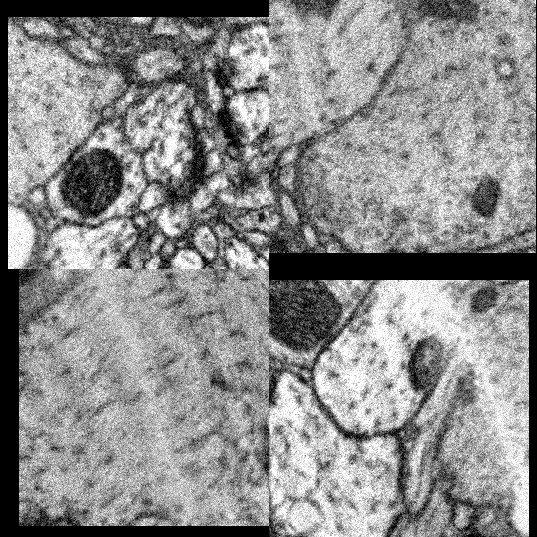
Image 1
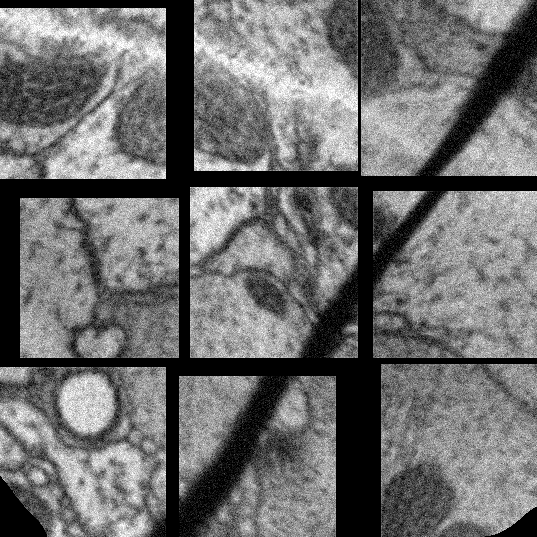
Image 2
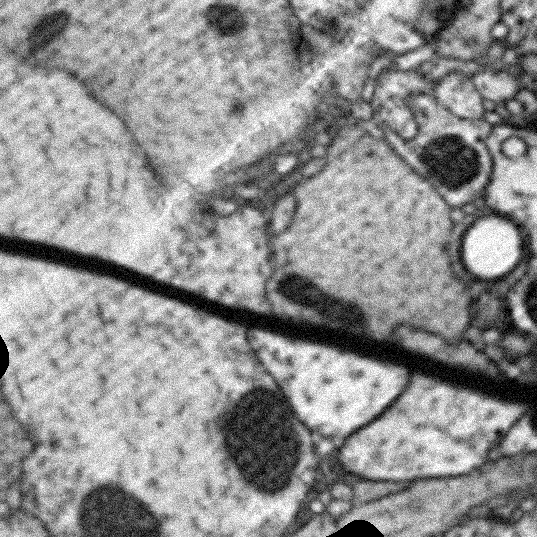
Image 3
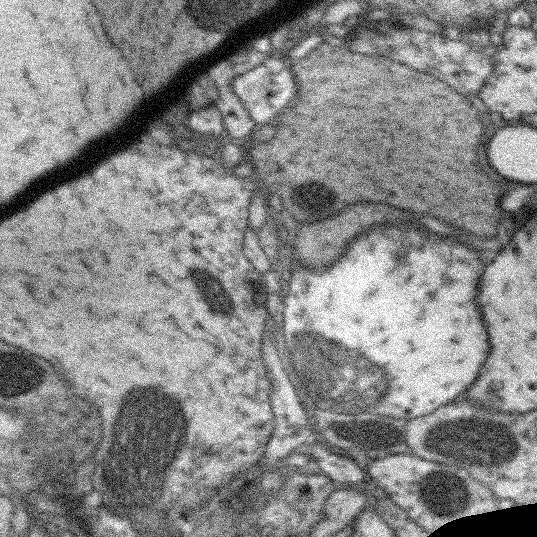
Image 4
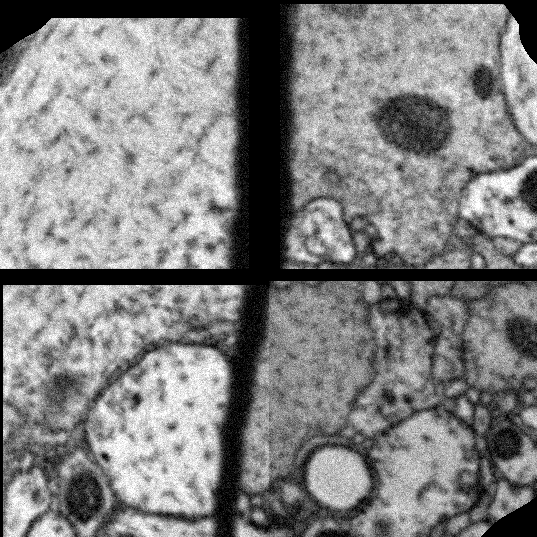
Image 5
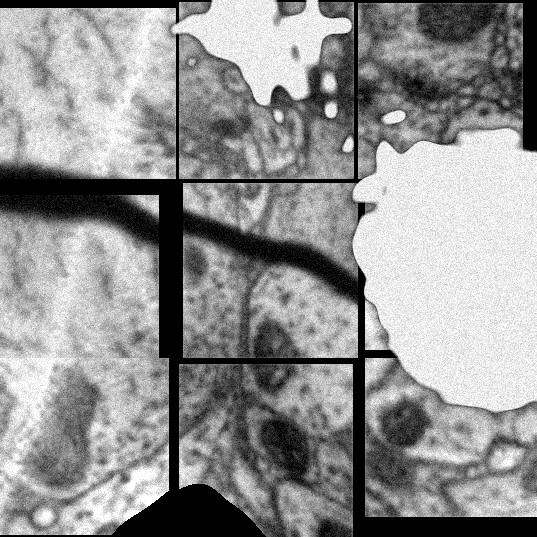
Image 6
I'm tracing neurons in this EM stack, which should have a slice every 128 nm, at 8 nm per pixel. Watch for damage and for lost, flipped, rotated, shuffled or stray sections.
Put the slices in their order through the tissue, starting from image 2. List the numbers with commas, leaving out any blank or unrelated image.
2, 4, 6, 5, 3, 1

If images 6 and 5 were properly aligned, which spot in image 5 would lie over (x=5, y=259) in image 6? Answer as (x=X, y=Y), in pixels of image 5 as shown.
(x=43, y=165)

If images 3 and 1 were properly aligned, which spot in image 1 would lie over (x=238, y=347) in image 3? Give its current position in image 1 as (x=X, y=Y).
(x=131, y=518)

